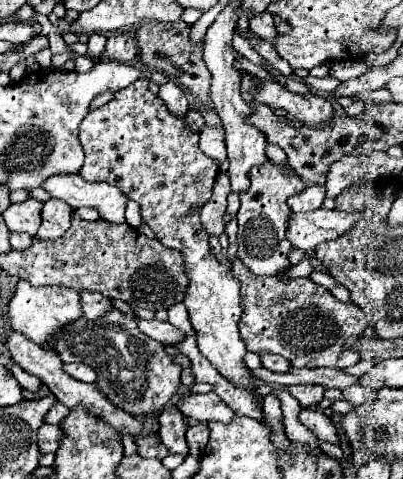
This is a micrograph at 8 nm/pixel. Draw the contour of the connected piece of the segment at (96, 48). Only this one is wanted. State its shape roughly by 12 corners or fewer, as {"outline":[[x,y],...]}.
{"outline":[[93,34],[89,37],[87,53],[99,56],[106,38]]}

